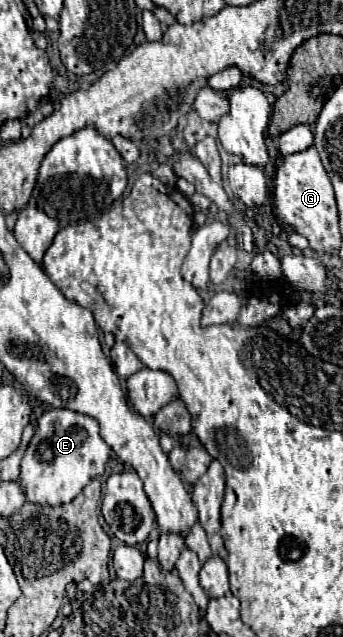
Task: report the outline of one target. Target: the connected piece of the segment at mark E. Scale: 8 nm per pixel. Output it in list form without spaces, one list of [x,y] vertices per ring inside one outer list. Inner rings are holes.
[[[48,409],[38,419],[36,433],[24,451],[18,483],[24,489],[28,503],[42,507],[70,503],[90,479],[104,473],[108,457],[110,447],[100,437],[96,419],[70,409]]]

